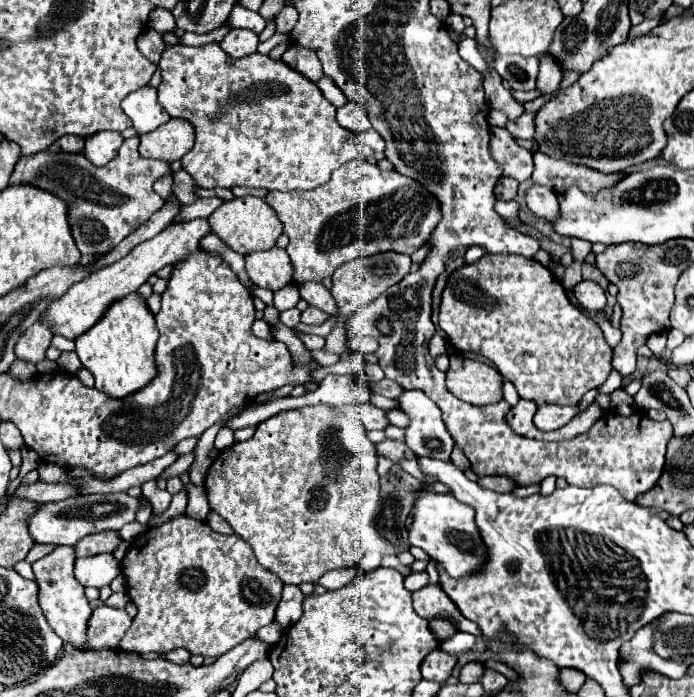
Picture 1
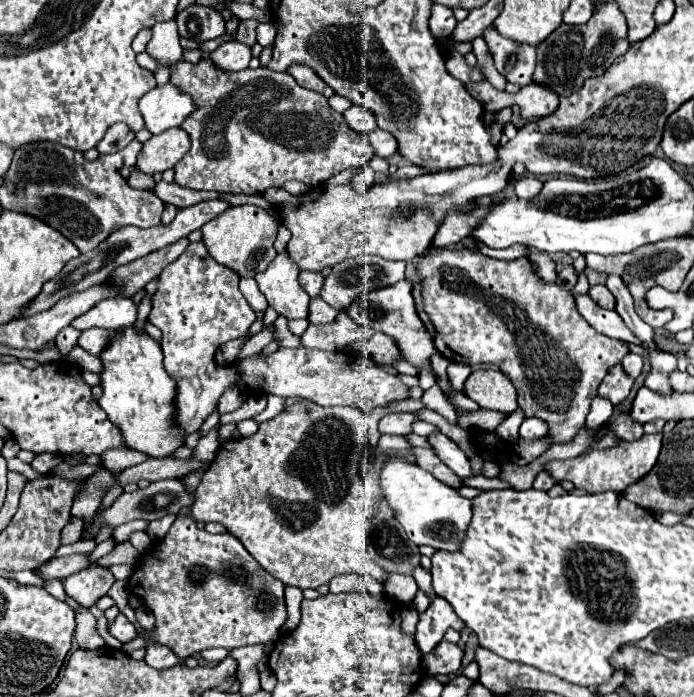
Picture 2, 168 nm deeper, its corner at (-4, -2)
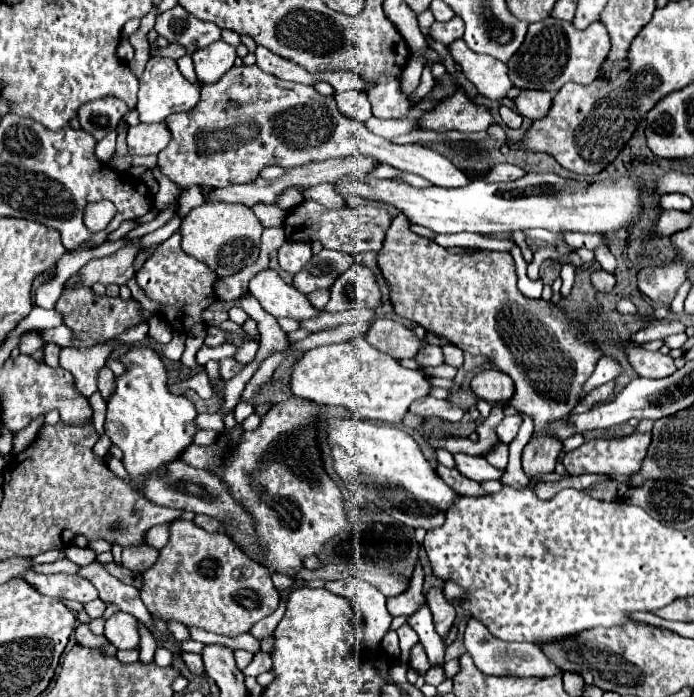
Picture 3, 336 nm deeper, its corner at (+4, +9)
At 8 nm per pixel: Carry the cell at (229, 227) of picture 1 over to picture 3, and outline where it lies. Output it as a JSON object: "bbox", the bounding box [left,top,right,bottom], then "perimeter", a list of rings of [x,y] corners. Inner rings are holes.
{"bbox":[179,203,263,271],"perimeter":[[[203,203],[183,217],[179,233],[181,249],[187,255],[205,263],[211,271],[231,271],[231,265],[235,267],[235,271],[241,271],[243,267],[253,265],[257,261],[263,227],[255,213],[245,205]]]}

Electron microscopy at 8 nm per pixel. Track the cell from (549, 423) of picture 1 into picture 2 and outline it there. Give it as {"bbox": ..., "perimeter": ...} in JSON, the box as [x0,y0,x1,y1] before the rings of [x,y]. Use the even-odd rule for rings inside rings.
{"bbox":[519,418,549,440],"perimeter":[[[525,418],[521,428],[519,428],[519,436],[525,440],[535,440],[535,438],[543,438],[549,432],[549,424],[545,424],[545,420],[539,418]]]}

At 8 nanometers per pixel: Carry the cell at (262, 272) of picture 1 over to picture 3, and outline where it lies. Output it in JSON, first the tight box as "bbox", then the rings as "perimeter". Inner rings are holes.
{"bbox":[249,269,319,321],"perimeter":[[[273,269],[257,273],[249,281],[249,293],[275,319],[291,317],[295,321],[307,321],[319,315],[309,299],[303,293],[297,293],[291,285],[287,285]]]}

